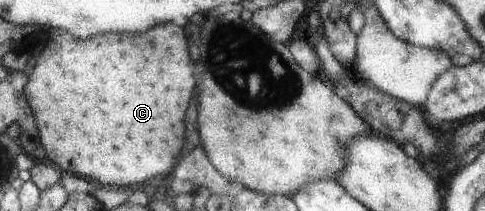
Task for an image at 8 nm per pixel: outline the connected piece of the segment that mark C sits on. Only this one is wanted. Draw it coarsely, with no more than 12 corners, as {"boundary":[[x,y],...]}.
{"boundary":[[185,30],[57,34],[25,88],[63,170],[169,174]]}

